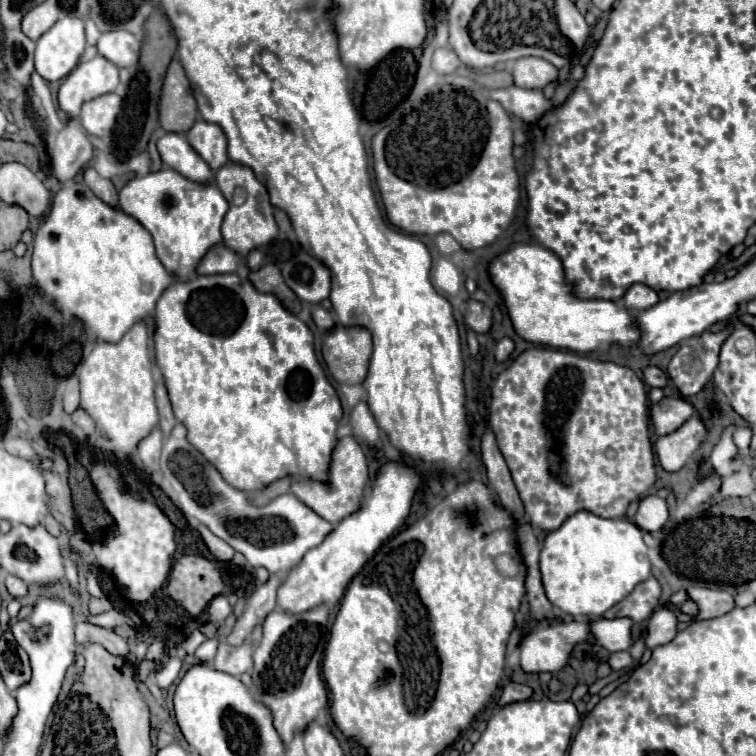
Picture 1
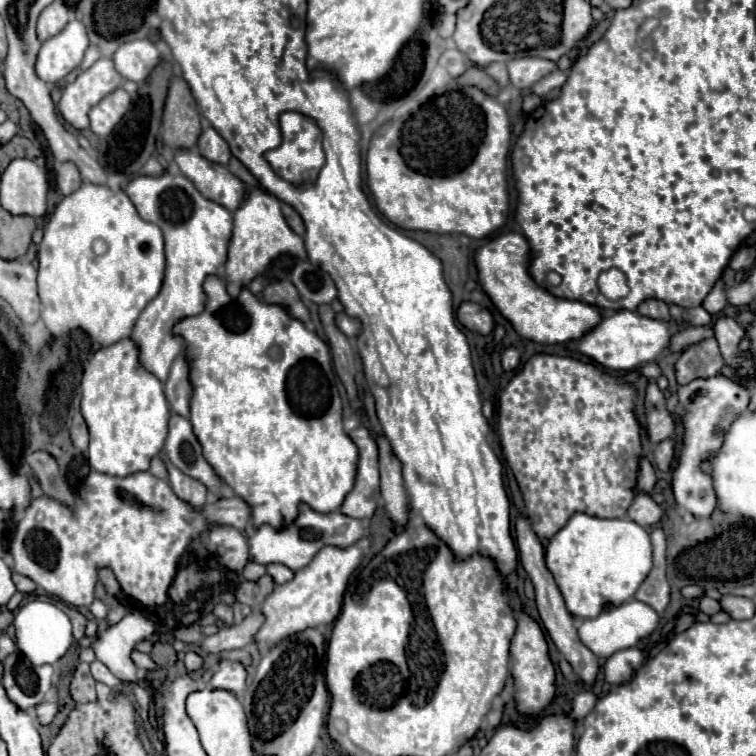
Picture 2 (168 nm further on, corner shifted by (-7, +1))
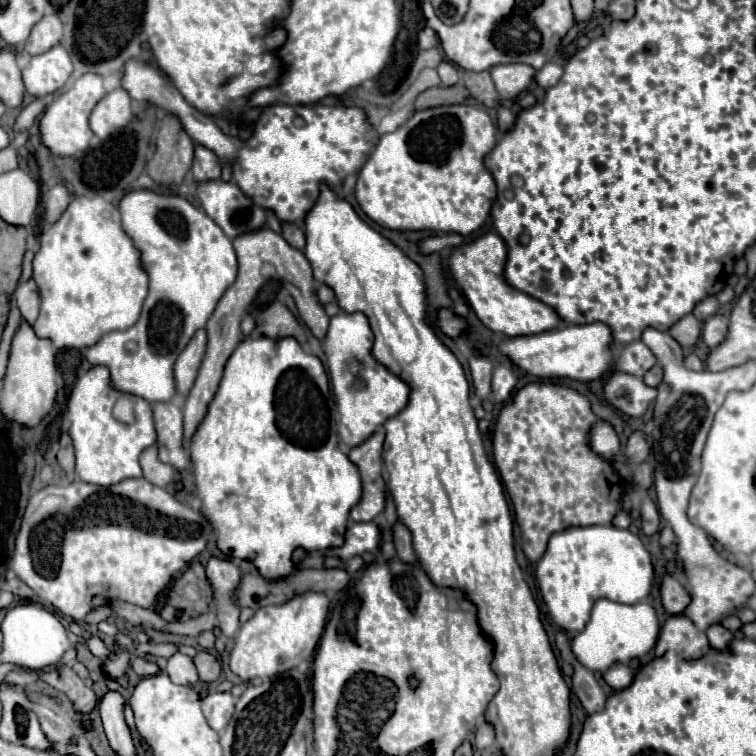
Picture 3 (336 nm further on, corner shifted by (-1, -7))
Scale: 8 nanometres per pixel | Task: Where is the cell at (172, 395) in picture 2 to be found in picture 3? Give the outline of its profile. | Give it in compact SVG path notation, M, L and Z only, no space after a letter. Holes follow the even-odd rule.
M200 329L200 331L196 331L196 335L188 343L188 347L180 353L180 357L178 357L176 365L174 365L178 393L184 395L184 397L188 395L188 391L194 385L198 367L200 367L202 357L204 357L204 347L206 347L206 335L204 335L204 329Z

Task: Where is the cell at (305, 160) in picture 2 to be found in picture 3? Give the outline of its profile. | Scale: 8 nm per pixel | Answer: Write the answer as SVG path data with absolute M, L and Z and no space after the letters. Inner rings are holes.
M130 59L124 65L122 87L132 99L150 103L178 117L192 141L214 151L220 161L230 163L234 183L244 195L248 195L258 207L270 209L282 223L304 225L308 211L318 201L320 183L326 183L330 189L340 187L348 175L360 171L368 153L374 149L374 141L378 141L378 133L368 123L364 109L354 105L326 107L322 103L294 105L294 119L292 105L270 105L260 113L252 135L246 141L240 137L236 139L226 135L210 117L186 103L156 67L146 65L140 59Z

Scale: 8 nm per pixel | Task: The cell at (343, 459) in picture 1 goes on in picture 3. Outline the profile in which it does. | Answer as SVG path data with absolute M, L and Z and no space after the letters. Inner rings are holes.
M376 431L368 441L350 451L350 461L358 467L362 477L362 499L350 511L354 521L372 521L384 511L386 491L382 479L382 445L384 431Z

